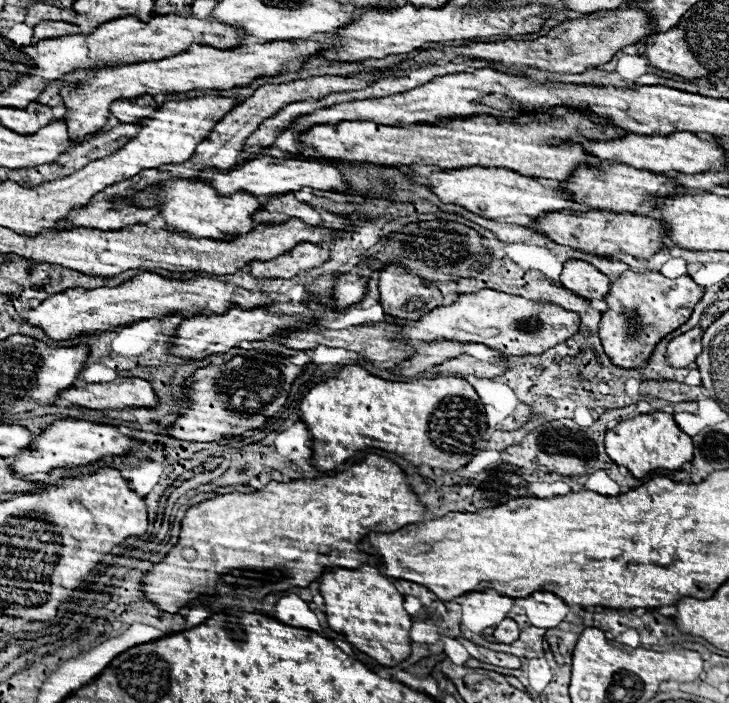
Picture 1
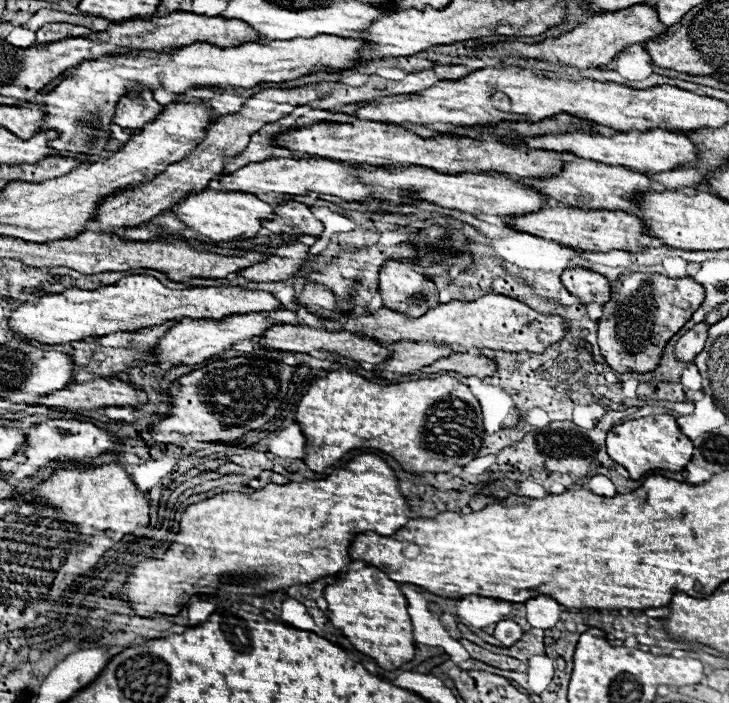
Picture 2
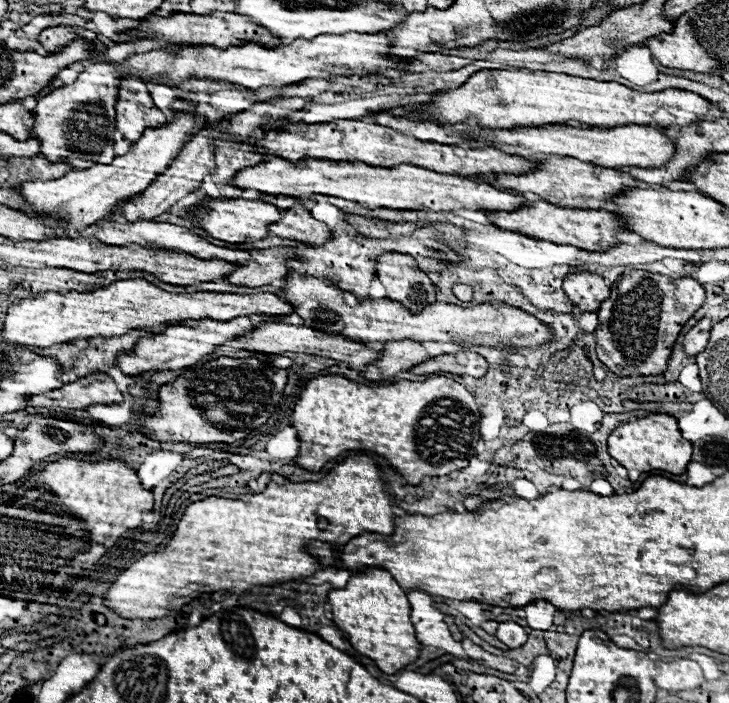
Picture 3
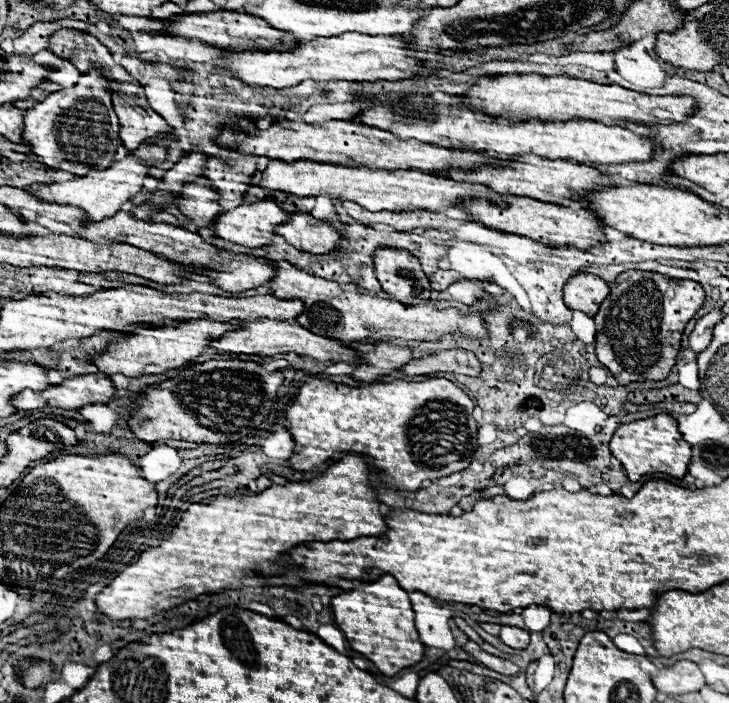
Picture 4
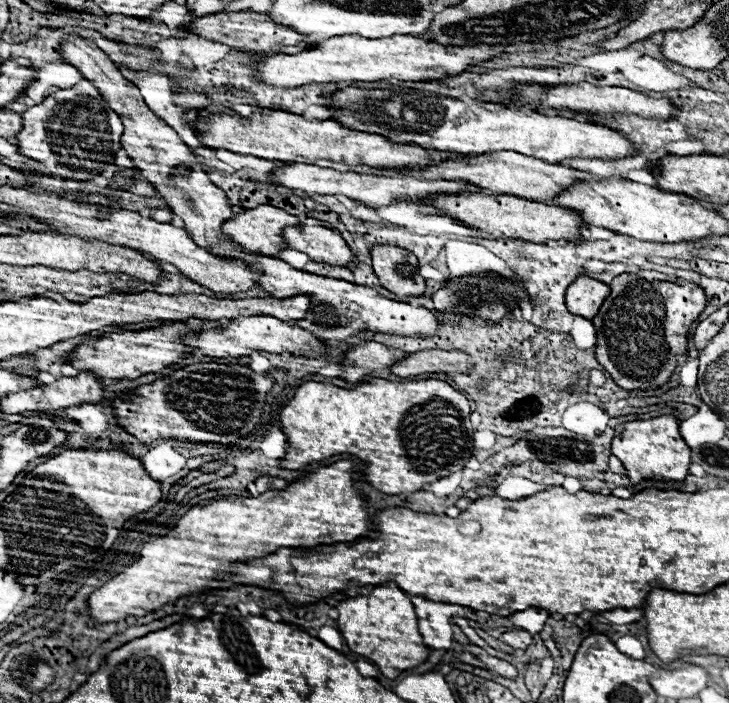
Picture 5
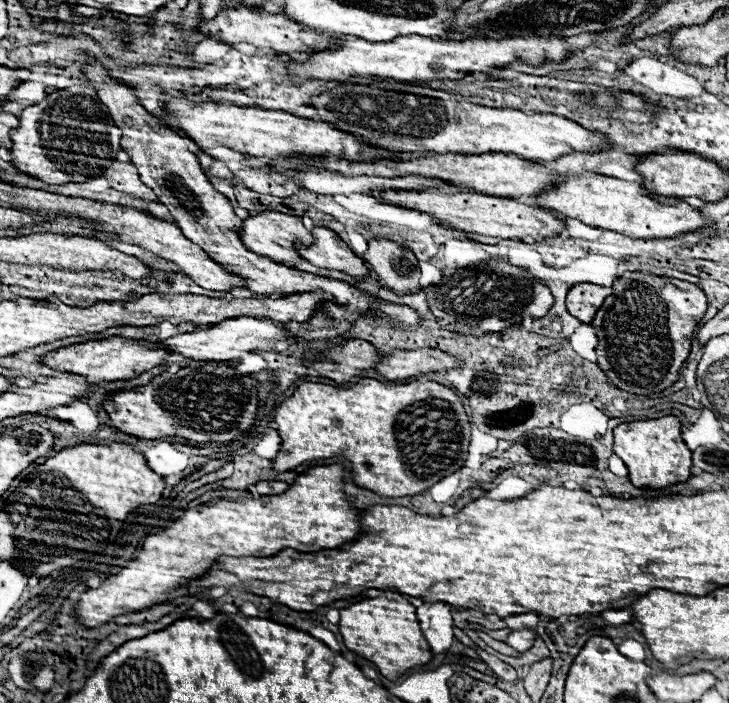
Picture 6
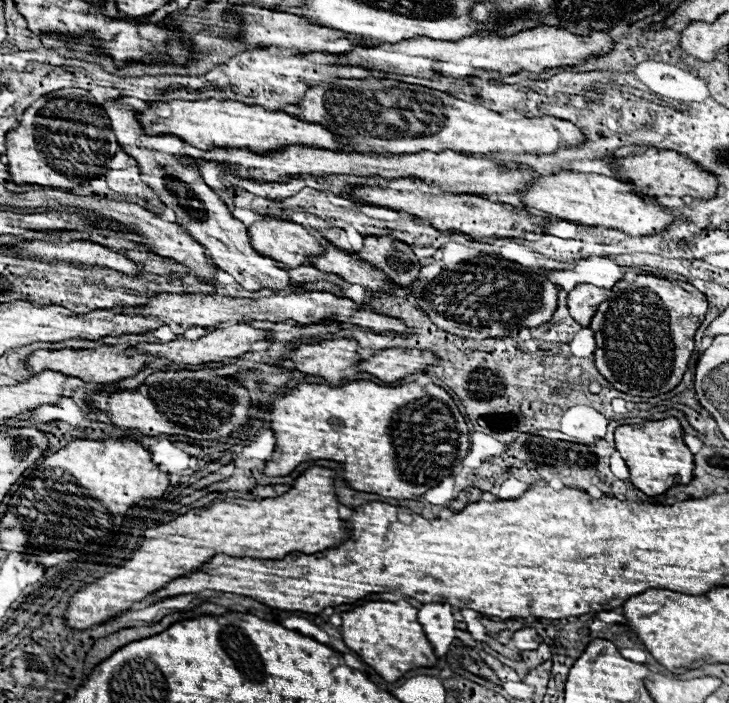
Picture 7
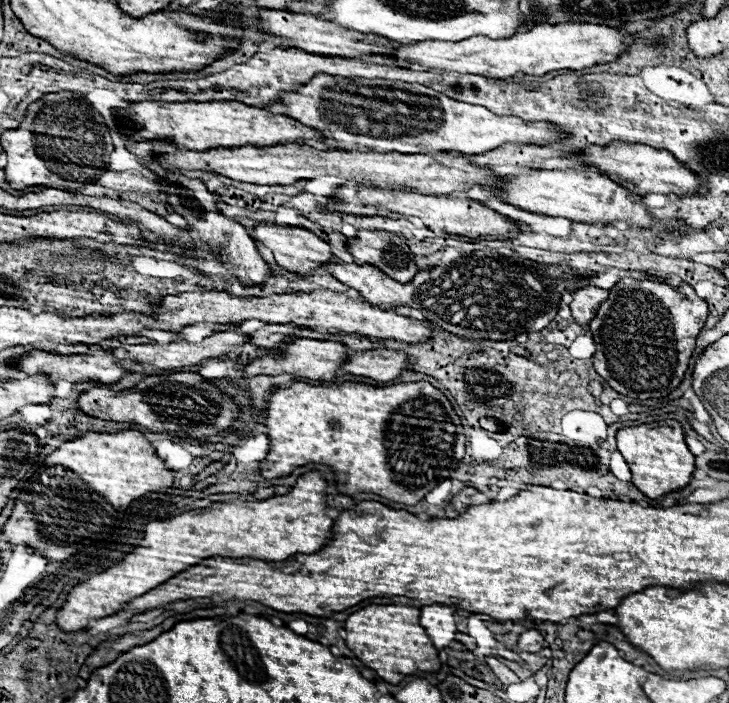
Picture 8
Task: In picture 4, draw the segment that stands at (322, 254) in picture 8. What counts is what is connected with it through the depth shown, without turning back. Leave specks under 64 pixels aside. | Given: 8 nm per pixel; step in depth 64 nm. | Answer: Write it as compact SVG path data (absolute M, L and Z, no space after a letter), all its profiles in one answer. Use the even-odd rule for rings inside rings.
M274 202L240 204L216 220L214 232L218 238L230 240L232 244L260 248L274 244L276 226L286 220L292 220L292 214L280 210Z

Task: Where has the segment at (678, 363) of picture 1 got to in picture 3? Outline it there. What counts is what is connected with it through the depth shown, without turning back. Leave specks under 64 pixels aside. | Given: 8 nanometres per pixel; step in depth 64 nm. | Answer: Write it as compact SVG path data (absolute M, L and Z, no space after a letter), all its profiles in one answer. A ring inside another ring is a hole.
M704 316L688 334L686 334L686 342L684 342L684 350L688 356L696 356L700 354L708 340L710 340L710 328L712 328L712 318Z

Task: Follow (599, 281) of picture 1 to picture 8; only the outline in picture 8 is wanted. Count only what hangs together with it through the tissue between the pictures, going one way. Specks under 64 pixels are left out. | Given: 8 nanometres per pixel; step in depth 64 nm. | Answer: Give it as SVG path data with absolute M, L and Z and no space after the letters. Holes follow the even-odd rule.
M584 286L580 290L576 290L572 294L572 316L574 320L584 328L588 330L588 324L592 322L592 318L596 316L600 304L608 298L608 290L602 290L602 288L596 288L596 286Z

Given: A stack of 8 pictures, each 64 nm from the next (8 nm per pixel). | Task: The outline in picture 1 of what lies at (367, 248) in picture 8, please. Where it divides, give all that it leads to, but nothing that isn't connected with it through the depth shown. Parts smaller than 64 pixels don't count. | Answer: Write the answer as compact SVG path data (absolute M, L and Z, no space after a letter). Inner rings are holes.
M392 264L380 272L380 302L384 314L418 320L424 312L442 306L442 294L434 284L404 270L400 264Z

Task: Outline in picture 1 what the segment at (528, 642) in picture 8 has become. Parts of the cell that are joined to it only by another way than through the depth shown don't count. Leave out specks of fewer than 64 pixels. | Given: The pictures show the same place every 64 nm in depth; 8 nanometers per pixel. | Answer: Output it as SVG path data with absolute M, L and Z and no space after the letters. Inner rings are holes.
M504 618L504 620L496 626L496 630L494 630L494 638L496 638L500 644L512 644L514 640L518 640L518 636L520 636L520 628L518 628L518 624L516 624L514 620L510 620L510 618Z

